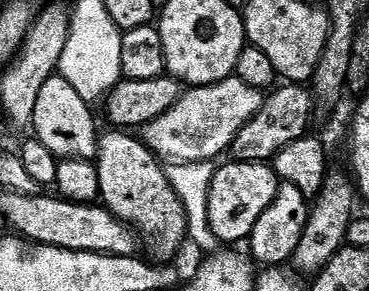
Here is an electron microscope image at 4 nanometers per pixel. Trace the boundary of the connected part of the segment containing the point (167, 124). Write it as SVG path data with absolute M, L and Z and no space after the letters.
M230 77L210 87L194 87L163 117L143 129L143 142L158 160L174 163L213 161L216 155L230 150L236 135L261 111L266 96L242 79Z

